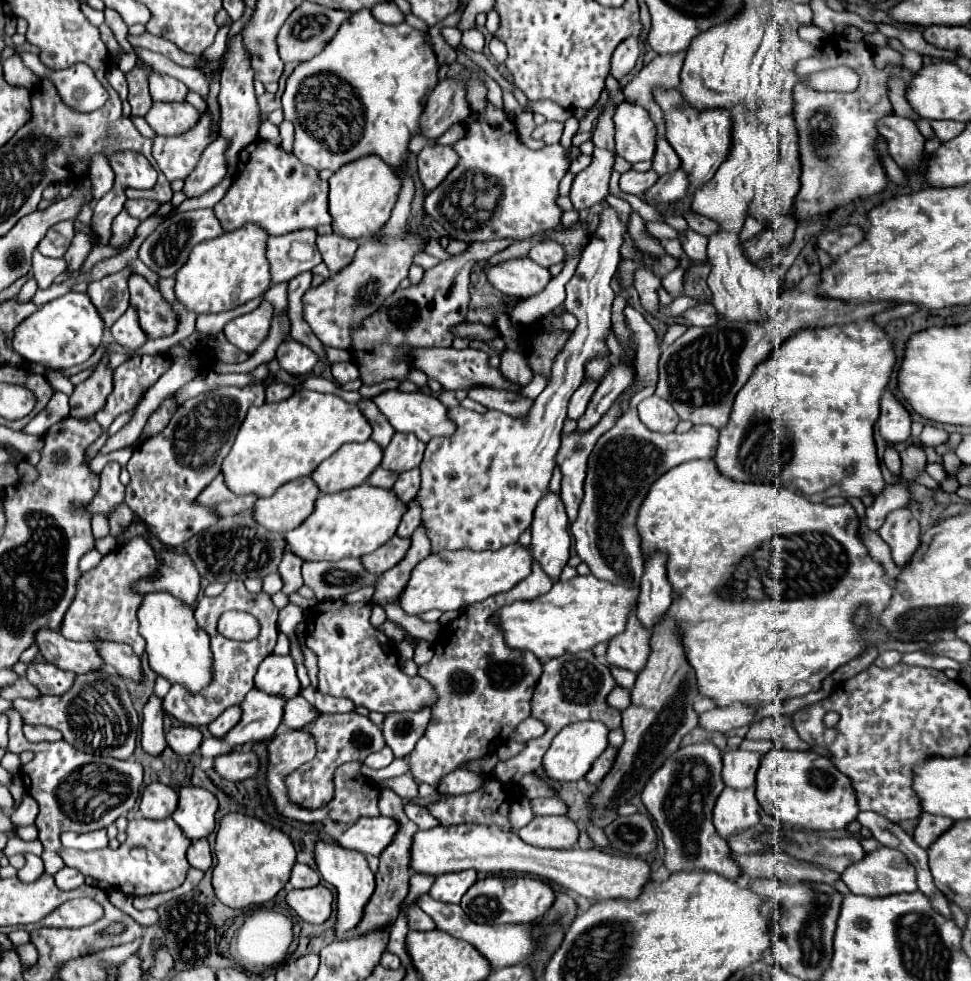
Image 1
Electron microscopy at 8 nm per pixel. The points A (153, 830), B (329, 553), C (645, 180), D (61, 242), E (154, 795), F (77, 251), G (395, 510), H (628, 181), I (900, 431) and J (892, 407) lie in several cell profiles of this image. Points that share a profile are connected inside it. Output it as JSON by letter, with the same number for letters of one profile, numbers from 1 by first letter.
{"A":1,"B":2,"C":3,"D":4,"E":5,"F":6,"G":2,"H":3,"I":7,"J":7}

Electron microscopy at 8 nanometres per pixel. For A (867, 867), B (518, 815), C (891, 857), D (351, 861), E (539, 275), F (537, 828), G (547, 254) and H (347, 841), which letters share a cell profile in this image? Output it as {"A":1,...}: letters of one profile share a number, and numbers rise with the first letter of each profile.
{"A":1,"B":2,"C":1,"D":3,"E":4,"F":5,"G":6,"H":7}

